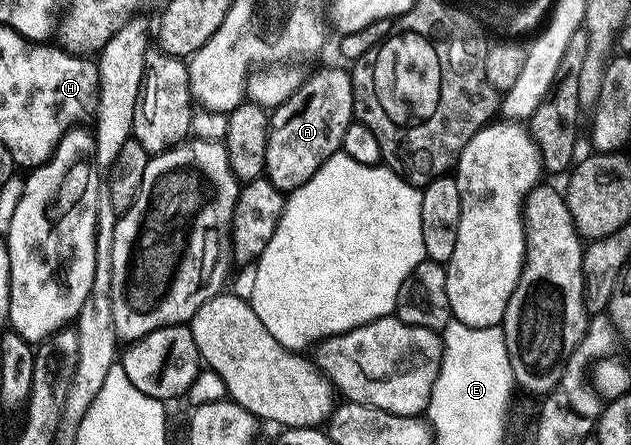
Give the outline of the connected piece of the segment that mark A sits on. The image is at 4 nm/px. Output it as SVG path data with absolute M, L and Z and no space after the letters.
M320 69L313 77L309 76L281 105L271 110L267 135L266 163L264 175L277 190L289 193L296 190L313 177L314 171L322 163L341 150L343 146L346 127L353 124L352 88L354 81L350 78L347 69Z

